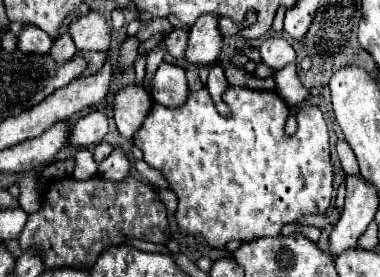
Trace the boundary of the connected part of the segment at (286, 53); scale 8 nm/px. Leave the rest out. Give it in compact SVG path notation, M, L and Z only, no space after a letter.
M270 37L260 45L260 57L268 67L282 69L296 59L296 51L284 37Z

